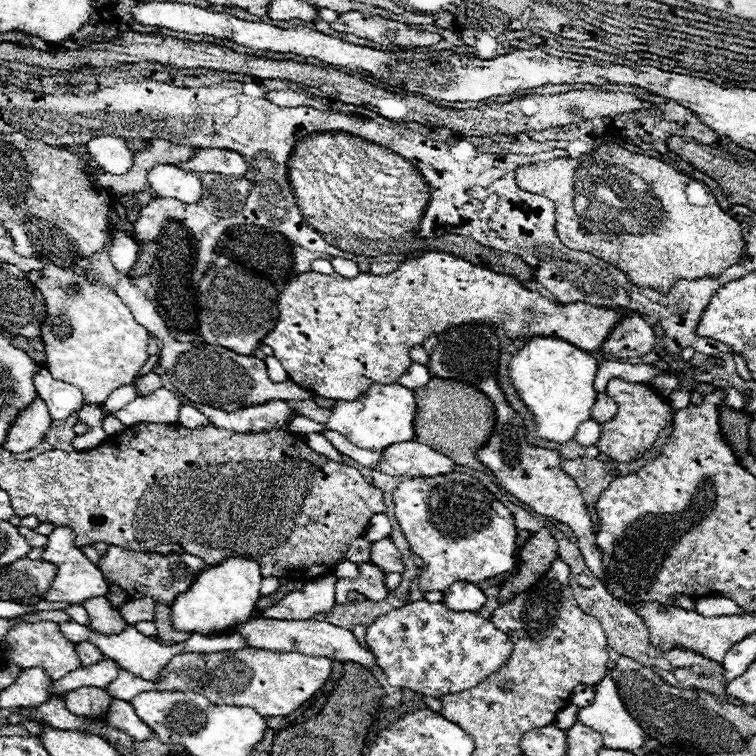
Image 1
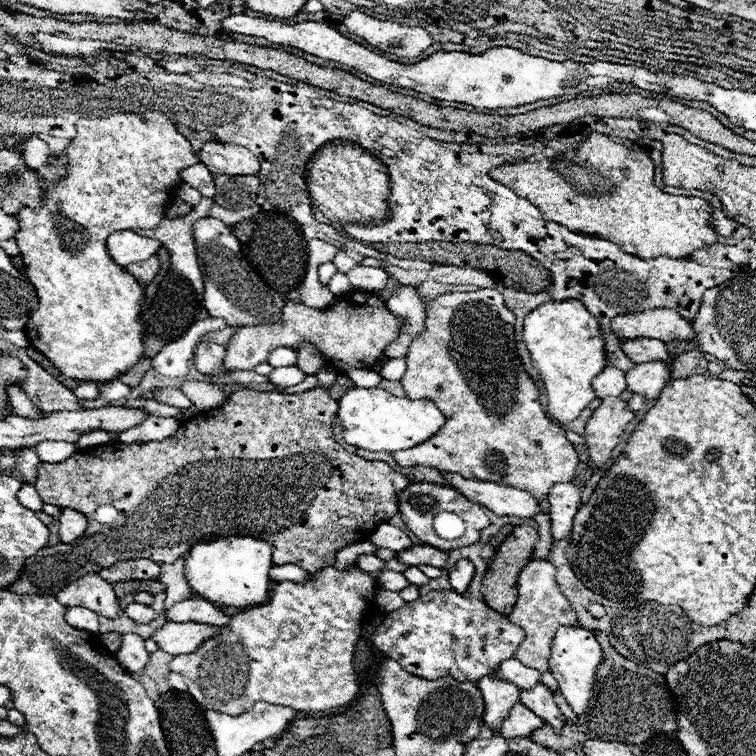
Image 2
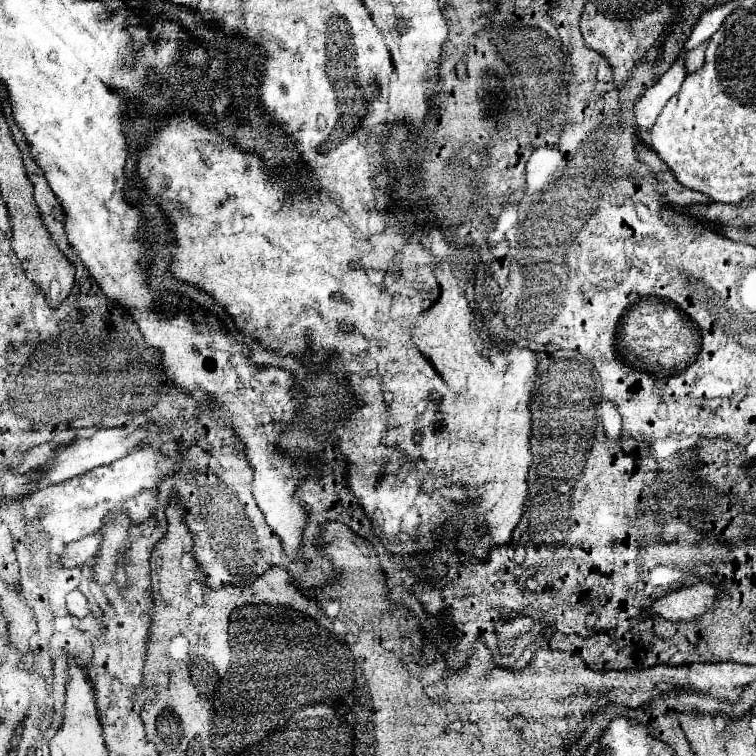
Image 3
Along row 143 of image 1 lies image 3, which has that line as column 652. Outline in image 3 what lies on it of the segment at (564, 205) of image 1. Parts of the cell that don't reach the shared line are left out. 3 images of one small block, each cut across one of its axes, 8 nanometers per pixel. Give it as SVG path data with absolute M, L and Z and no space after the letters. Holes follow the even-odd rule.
M694 584L656 600L646 614L660 614L662 618L672 622L694 620L714 604L716 596L718 590L712 584Z

